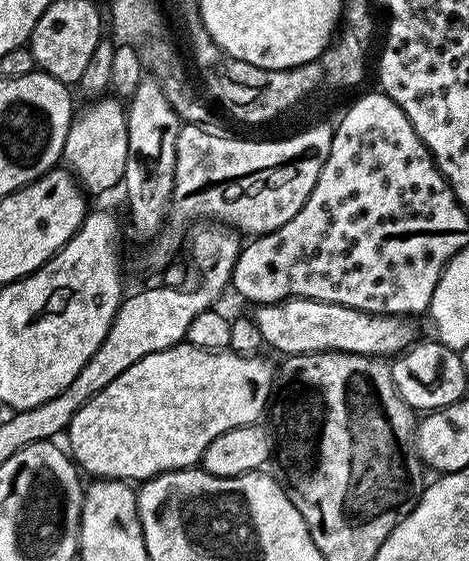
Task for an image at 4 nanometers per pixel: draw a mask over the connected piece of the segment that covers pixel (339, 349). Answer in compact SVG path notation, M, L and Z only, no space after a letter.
M290 297L286 301L276 301L273 305L257 305L254 309L254 320L258 331L262 331L265 346L269 350L277 349L280 355L357 353L388 359L403 353L418 337L407 316L367 313L354 307L305 297Z

